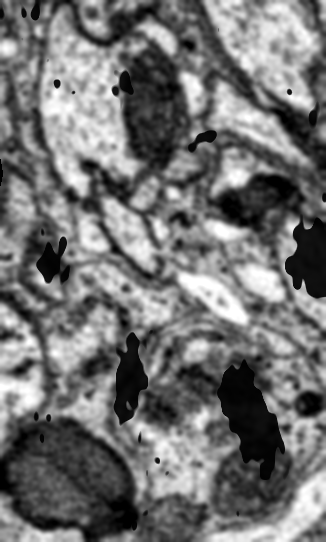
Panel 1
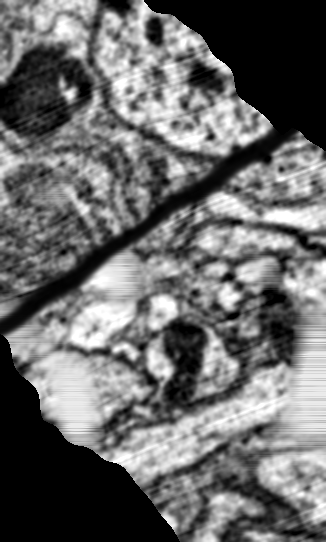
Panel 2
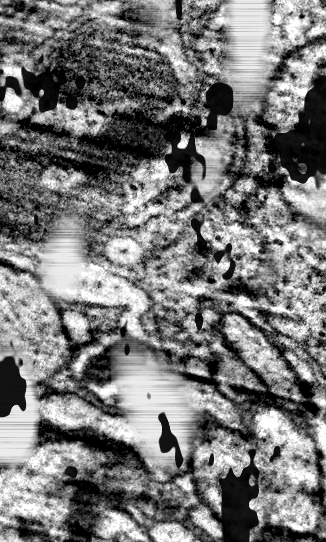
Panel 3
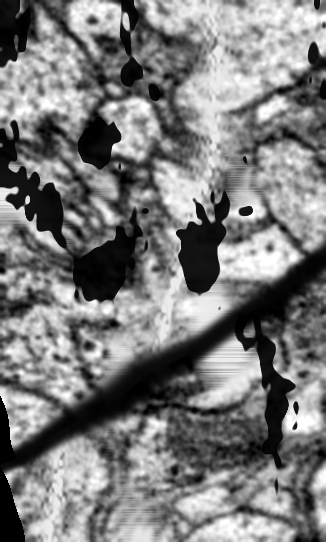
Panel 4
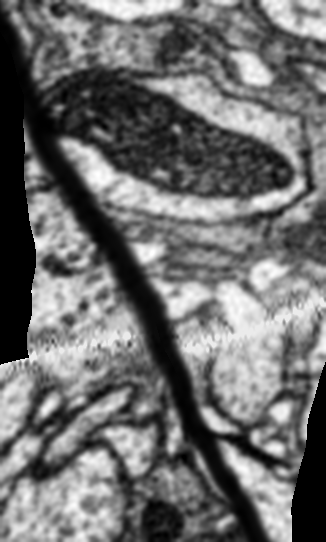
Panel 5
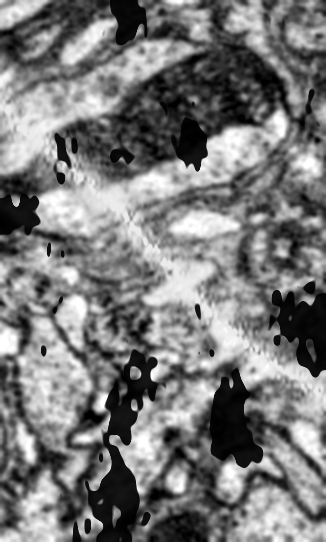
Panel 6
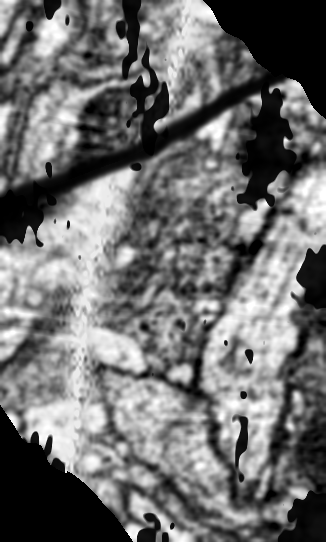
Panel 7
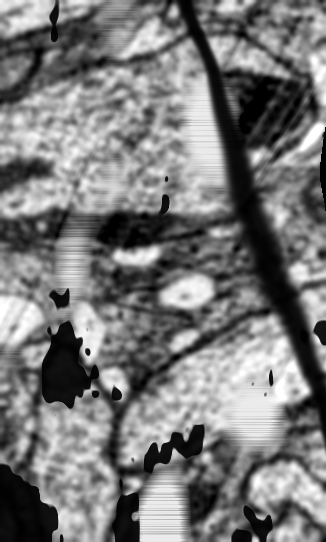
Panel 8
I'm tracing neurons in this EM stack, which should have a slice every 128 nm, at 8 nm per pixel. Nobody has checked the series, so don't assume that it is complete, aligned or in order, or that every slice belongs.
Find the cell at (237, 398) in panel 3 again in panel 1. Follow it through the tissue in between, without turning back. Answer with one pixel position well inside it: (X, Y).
(146, 193)

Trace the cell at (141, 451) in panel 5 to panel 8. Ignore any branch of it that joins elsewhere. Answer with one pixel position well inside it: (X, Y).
(268, 487)

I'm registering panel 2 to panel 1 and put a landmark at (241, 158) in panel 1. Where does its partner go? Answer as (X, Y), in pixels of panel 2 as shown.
(208, 385)

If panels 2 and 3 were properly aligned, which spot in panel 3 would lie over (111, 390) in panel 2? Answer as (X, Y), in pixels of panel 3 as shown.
(33, 329)

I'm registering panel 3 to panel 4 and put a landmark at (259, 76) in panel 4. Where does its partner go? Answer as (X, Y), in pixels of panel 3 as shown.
(54, 457)

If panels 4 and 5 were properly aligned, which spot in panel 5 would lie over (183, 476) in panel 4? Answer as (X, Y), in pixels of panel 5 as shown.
(154, 30)

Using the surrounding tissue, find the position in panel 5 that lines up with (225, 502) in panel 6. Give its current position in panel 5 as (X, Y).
(123, 487)

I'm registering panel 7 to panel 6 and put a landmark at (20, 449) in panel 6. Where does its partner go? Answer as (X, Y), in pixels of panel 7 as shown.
(147, 477)

